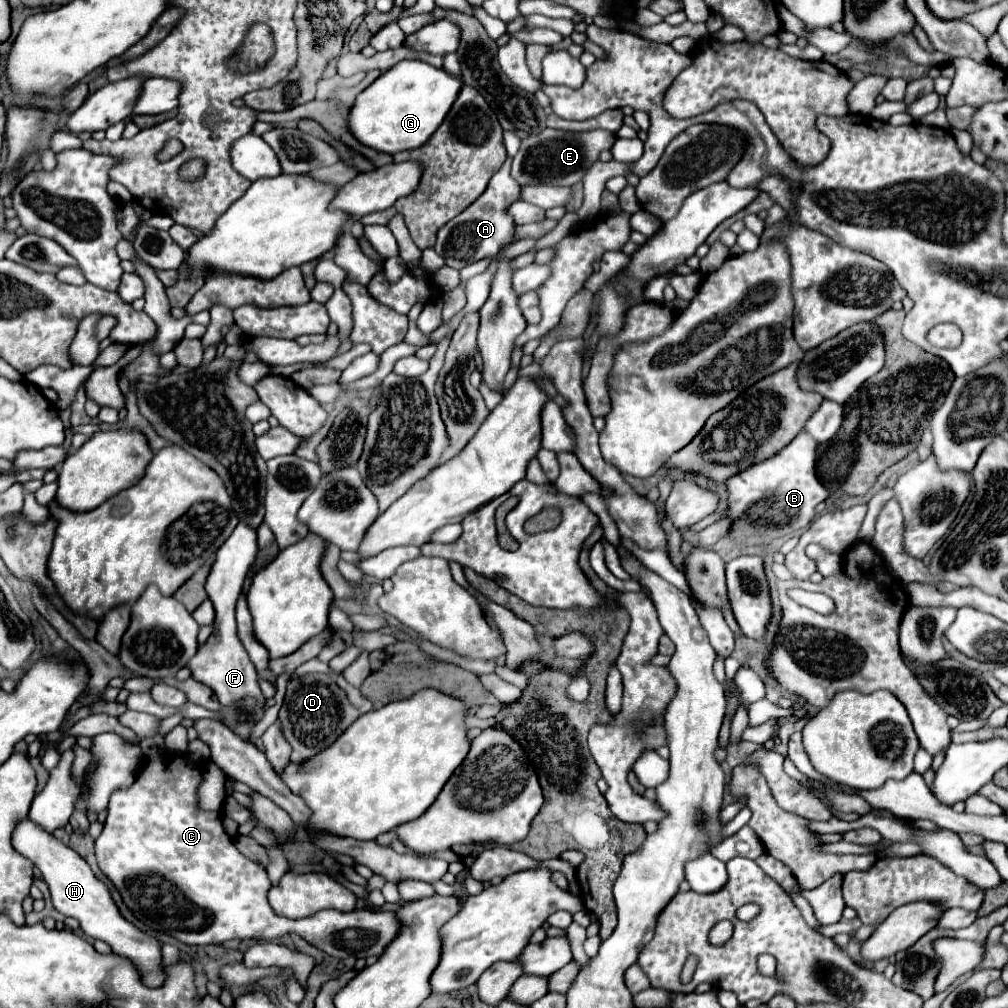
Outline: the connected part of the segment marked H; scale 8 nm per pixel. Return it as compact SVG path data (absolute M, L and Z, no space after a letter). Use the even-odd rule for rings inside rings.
M27 817L15 827L11 843L41 871L45 883L49 885L53 905L59 913L79 919L81 929L87 937L101 939L111 945L113 953L129 957L137 967L141 967L141 977L149 987L161 987L161 983L165 981L165 967L161 965L161 943L121 917L109 889L93 875L91 867L85 863L85 859L81 859L81 855L77 855L77 851L55 839L51 833L45 833L41 827L37 827L37 823Z

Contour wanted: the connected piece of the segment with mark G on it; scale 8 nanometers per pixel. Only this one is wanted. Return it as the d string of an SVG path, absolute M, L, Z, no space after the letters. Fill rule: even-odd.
M417 59L401 61L357 95L349 113L349 129L363 145L389 155L417 149L443 123L461 87L461 77L447 73L445 69L437 69Z

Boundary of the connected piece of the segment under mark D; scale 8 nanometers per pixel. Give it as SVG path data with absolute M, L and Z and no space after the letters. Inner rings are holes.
M307 673L293 677L287 685L287 693L279 711L285 737L293 747L291 761L301 763L317 755L317 751L323 751L325 747L333 745L347 731L347 727L359 719L359 715L361 713L349 703L345 691L337 687L331 675Z

